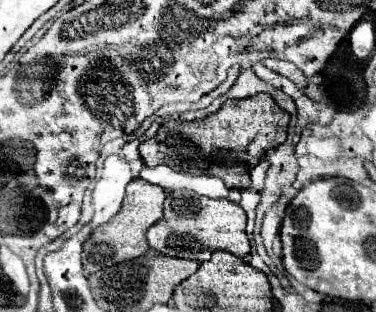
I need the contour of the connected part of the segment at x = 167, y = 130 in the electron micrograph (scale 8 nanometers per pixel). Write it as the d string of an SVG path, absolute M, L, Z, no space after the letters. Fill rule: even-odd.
M257 94L245 100L227 100L215 114L201 120L163 122L153 138L139 144L139 154L147 166L167 164L189 174L205 172L223 178L227 188L245 190L249 186L249 170L267 148L277 148L285 142L287 126L289 114L269 94Z

